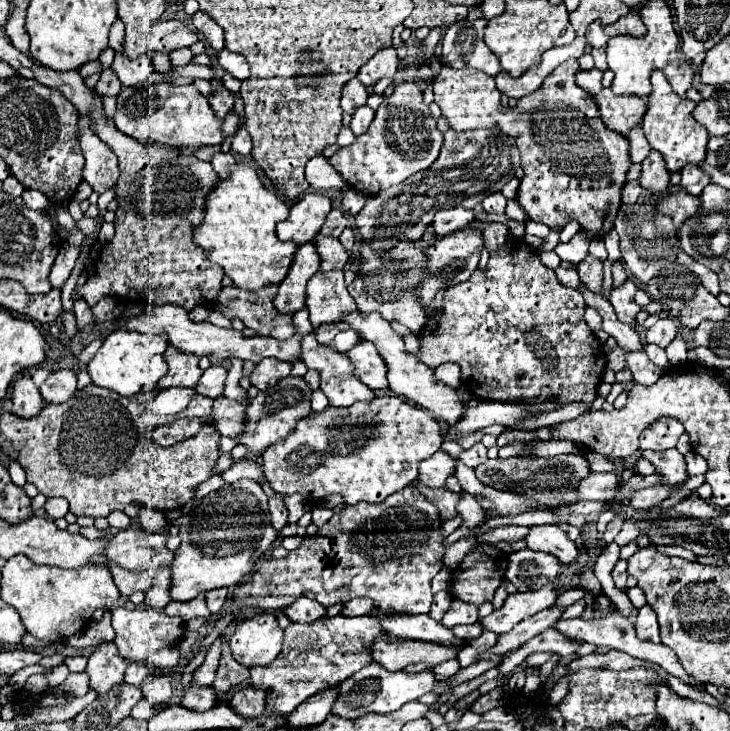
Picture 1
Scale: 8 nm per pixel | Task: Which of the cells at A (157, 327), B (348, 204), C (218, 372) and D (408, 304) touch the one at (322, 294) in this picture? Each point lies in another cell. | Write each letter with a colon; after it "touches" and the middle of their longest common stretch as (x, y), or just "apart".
A: touches (308, 316)
B: apart
C: apart
D: touches (351, 297)

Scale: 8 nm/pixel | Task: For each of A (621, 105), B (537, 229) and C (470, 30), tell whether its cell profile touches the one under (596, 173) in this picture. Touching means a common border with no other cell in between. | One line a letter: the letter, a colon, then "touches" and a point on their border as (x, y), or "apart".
A: touches (603, 121)
B: touches (539, 222)
C: touches (468, 68)

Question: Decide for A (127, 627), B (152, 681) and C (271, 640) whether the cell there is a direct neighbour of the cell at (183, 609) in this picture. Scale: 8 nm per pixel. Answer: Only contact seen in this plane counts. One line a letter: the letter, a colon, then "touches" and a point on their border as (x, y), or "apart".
A: touches (170, 615)
B: apart
C: apart

